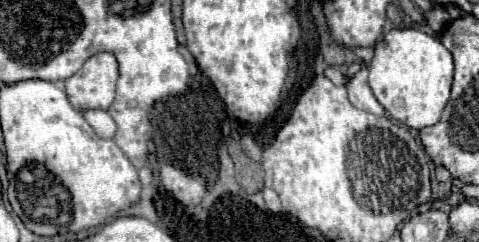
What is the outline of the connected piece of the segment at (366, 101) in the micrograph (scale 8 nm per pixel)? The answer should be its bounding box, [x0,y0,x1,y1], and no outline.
[347,66,385,116]

